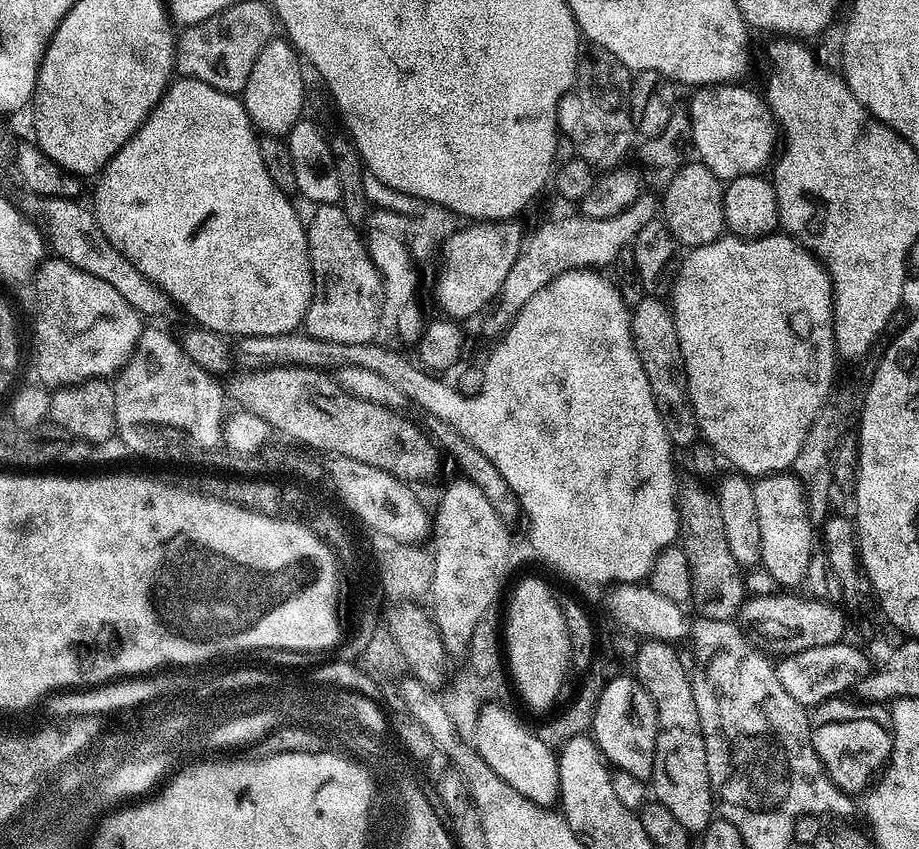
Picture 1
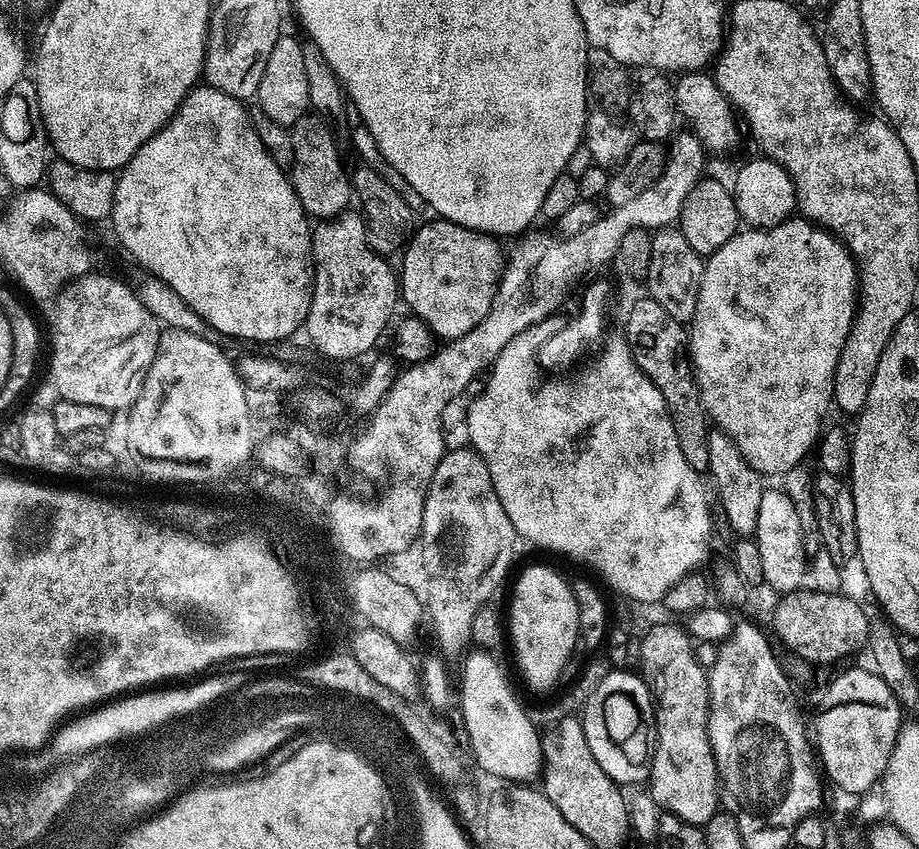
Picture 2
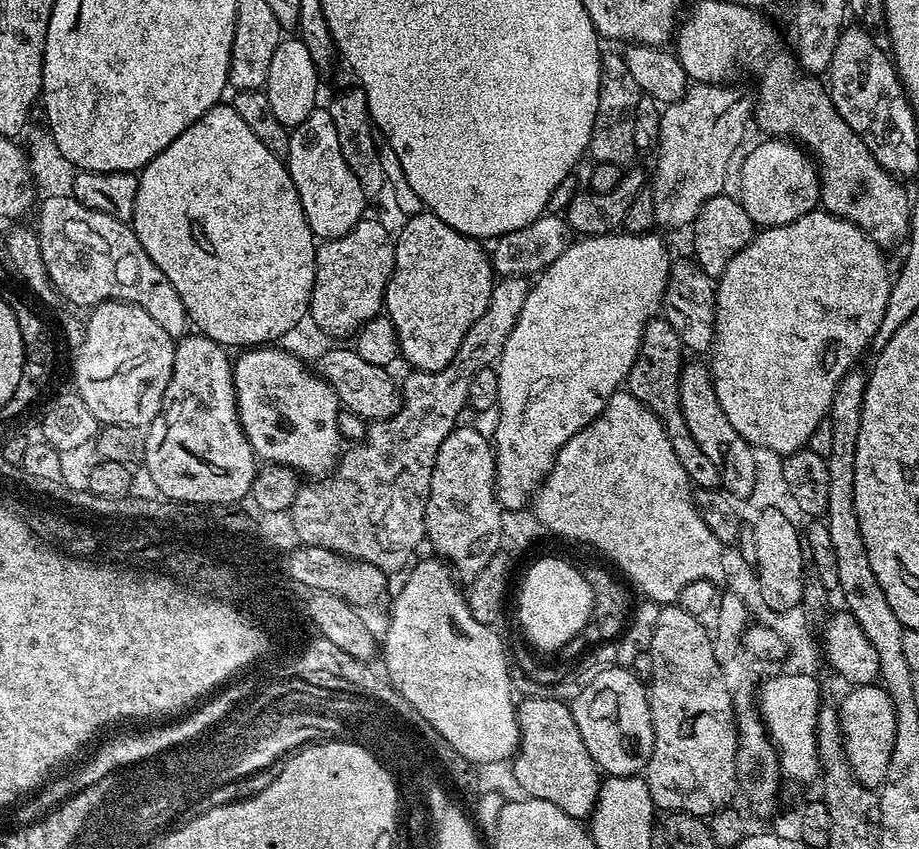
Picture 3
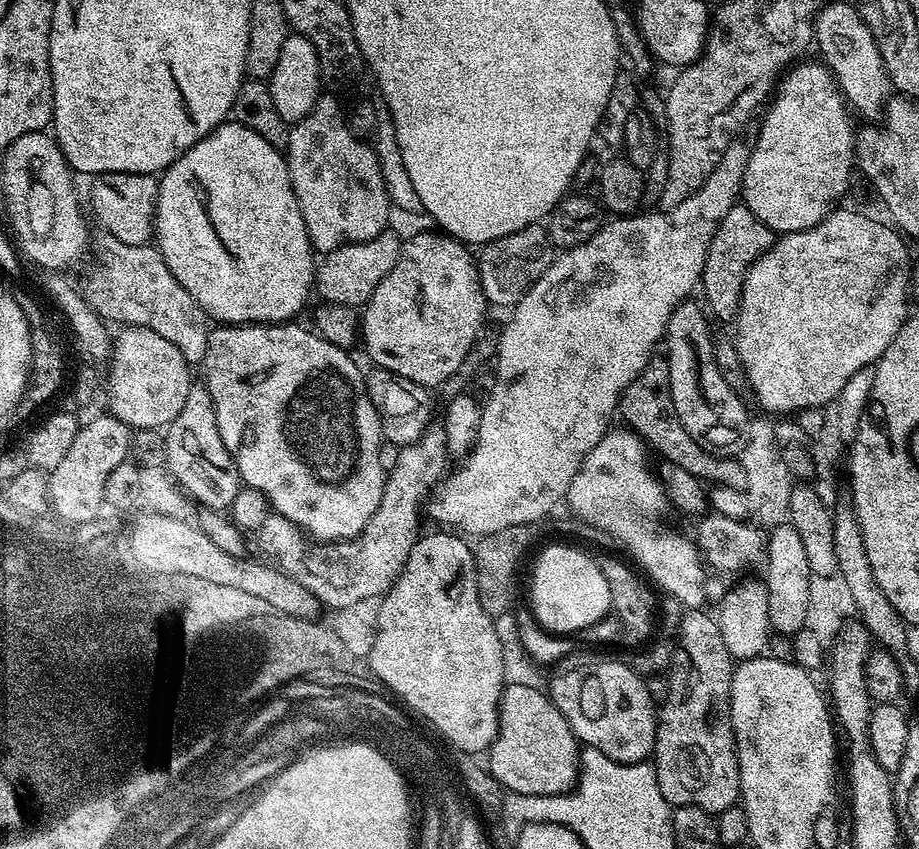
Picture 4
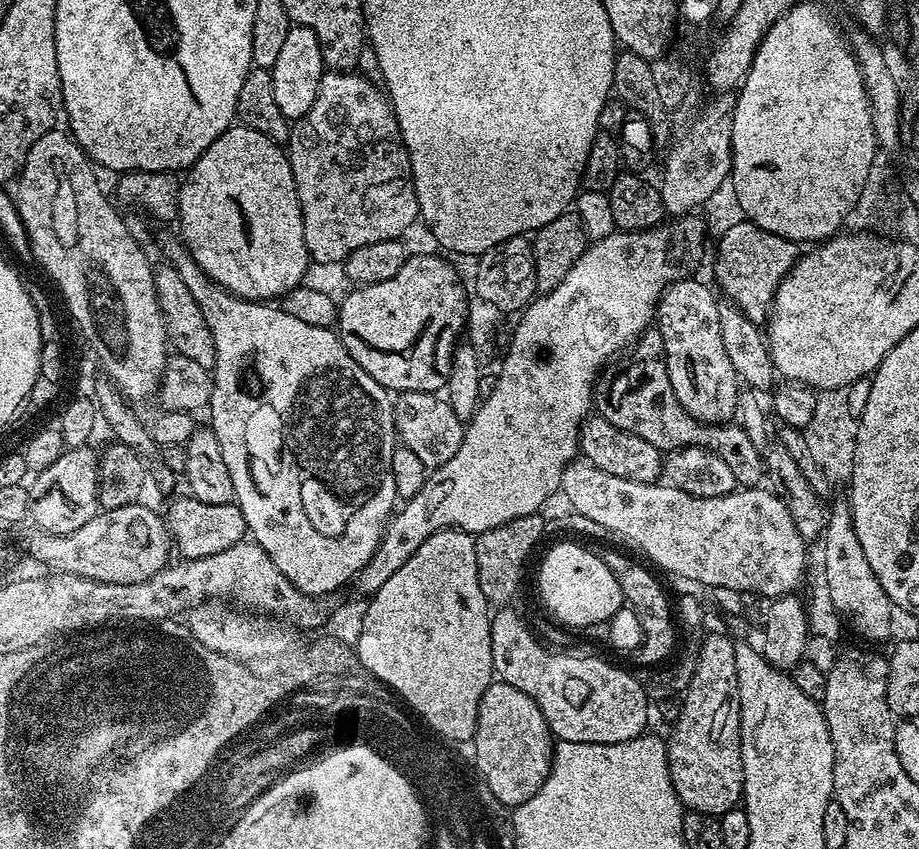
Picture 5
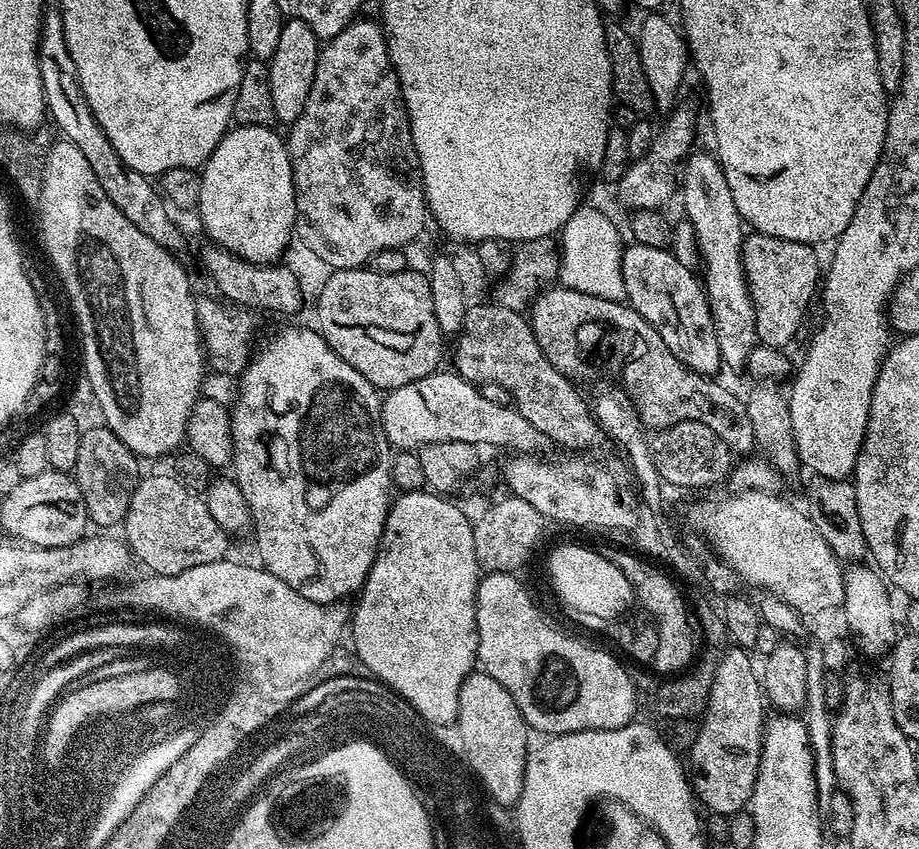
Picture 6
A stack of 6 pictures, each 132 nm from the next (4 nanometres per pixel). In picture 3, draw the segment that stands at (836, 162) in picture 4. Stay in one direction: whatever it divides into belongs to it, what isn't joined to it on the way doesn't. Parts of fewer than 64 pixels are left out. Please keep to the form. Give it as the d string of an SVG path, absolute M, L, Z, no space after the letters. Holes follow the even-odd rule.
M764 138L748 152L740 164L740 205L750 214L753 225L773 228L794 222L808 212L817 211L820 204L820 173L812 159L799 144L783 138Z

